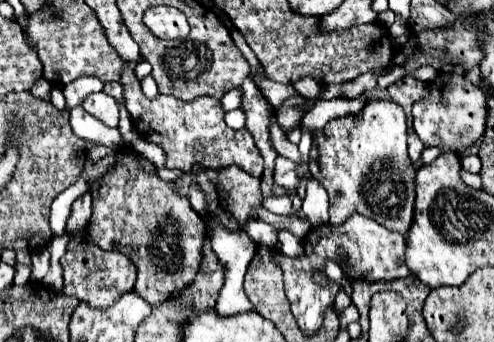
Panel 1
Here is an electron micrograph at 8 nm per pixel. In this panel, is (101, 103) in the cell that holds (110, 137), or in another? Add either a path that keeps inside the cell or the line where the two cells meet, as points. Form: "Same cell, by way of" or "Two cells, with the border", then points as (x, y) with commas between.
Two cells, with the border (82, 105), (88, 114), (103, 122), (108, 128), (118, 127)

